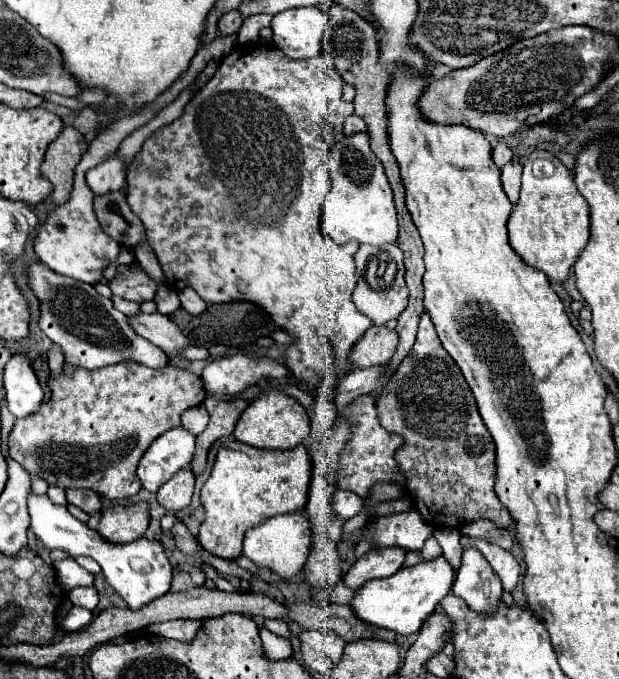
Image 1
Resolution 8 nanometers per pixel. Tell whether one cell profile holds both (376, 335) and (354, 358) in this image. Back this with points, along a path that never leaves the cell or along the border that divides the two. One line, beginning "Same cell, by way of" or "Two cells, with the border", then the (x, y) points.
Same cell, by way of (369, 348)

